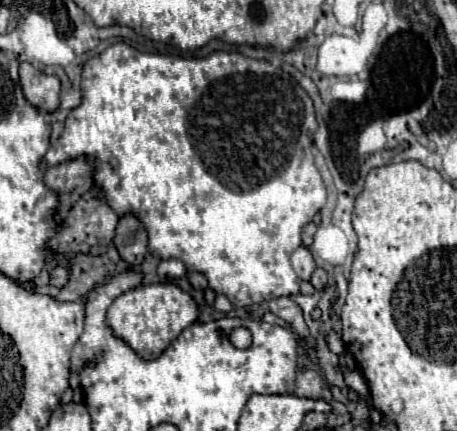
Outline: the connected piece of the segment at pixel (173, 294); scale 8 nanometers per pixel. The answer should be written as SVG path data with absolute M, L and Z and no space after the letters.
M158 283L146 287L134 287L114 299L106 313L106 325L112 333L130 345L138 357L156 359L188 325L198 319L198 305L194 299L172 283Z

